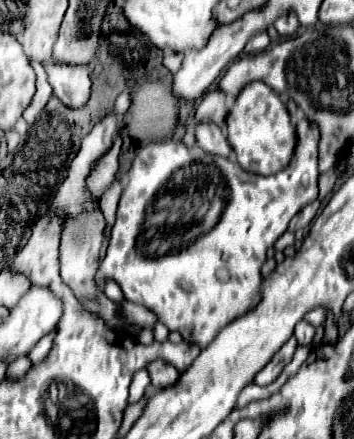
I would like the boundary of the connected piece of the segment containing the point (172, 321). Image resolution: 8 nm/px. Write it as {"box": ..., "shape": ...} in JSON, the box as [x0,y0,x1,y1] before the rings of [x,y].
{"box":[95,118,319,350],"shape":[[[305,118],[297,122],[295,132],[299,134],[295,158],[291,158],[287,168],[273,176],[245,172],[233,158],[213,156],[197,146],[187,148],[175,138],[151,142],[139,148],[119,200],[117,222],[111,230],[107,256],[95,276],[97,284],[106,278],[113,278],[129,302],[145,306],[169,330],[177,330],[185,342],[203,350],[215,334],[227,326],[227,322],[255,306],[259,300],[261,264],[267,258],[267,250],[287,230],[289,220],[319,196],[319,132]]]}

